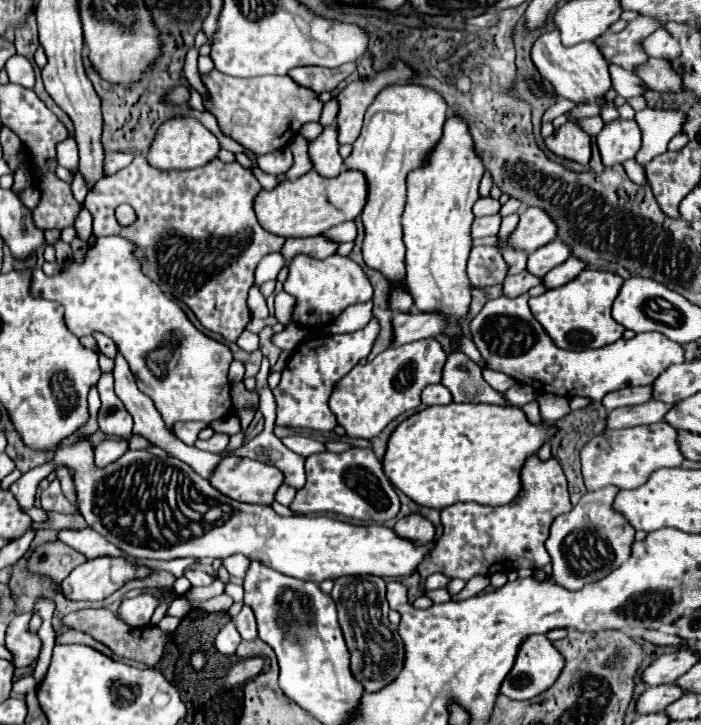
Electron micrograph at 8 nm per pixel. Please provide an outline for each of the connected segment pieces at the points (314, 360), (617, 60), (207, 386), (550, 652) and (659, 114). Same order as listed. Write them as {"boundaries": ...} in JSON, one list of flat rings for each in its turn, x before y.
{"boundaries":[[[378,320,352,334,332,334,326,338,310,338,296,346,292,358,282,370,280,384,272,390,276,400,276,426,288,428,312,428,312,430,334,430,338,426,336,416,328,408,332,386,348,374,360,358,366,358,378,336]],[[636,18,632,22,628,22,628,26,618,32,606,32,600,38,594,40,594,44,598,46,598,50,602,52,602,56,606,58,608,64,616,64,624,70,630,70,632,74,636,74,638,66,648,62,648,56,642,50,642,40,652,34,656,30,656,22,652,22,652,18]],[[120,236,98,238,96,246,92,246,86,254,84,264,72,264,68,270,46,278,40,268,34,268,30,278,30,294,46,300,54,300,64,306,64,322,72,334,86,336,92,332,102,332,110,336,116,348,124,354,130,364,130,370,136,378,138,388,152,398,156,410,160,412,166,428,174,432,176,422,202,420,210,424,216,418,226,416,232,410,230,402,230,384,228,384,228,366,234,360,232,352,226,344,220,344,200,330,192,326,186,318,184,310,176,304,176,300,168,298,150,278,140,272,140,262,132,258,134,246]],[[544,634,528,636,528,638,524,638,524,642,518,648,516,662,514,662,510,674,506,676,506,680,502,682,500,692,512,700,528,700,540,692,544,692,546,686,552,686,552,682,556,680,556,674,560,674,562,668,564,668,564,658,560,656,560,652,552,646,552,642]],[[644,108,642,112,636,112,636,122,642,130,642,146,636,154,636,162,646,168,648,162,668,150,670,138,682,132,684,114,674,110]]]}

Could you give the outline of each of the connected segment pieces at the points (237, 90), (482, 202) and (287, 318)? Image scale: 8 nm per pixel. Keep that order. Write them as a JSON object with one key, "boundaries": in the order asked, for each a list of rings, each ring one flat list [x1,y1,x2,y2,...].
{"boundaries":[[[212,70,202,80,210,92,210,100,206,100,204,106,218,118,222,132,258,156,284,148,296,136,292,128,300,128,306,122,318,122,320,118,322,102,316,94,296,86,288,76,234,78]],[[480,198,474,206,474,216,492,216,498,214,500,210,500,202,494,198]],[[286,292,276,294,276,320,280,324,292,322,292,306,294,306,294,298,290,294]]]}

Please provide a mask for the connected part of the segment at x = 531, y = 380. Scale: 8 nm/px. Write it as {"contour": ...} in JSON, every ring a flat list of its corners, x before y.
{"contour":[[522,294,518,298,500,296,496,300,486,302,484,308,480,310,480,314,472,320,470,330,472,330,474,344,478,346,480,354,488,362,488,368,504,372,510,378,518,380,520,384,532,386,538,394,548,392,548,394,556,394,556,396,564,396,564,398,582,396,582,398,590,398,592,402,600,402,608,392,622,390,626,386,648,386,656,380,656,374,660,374,666,366,684,362,684,348,660,332,642,332,630,340,620,338,618,342,608,344,604,348,596,348,596,350,582,350,582,352,562,350,552,342,552,338,540,326,540,322,536,318,532,318,532,312,528,306,528,294]]}

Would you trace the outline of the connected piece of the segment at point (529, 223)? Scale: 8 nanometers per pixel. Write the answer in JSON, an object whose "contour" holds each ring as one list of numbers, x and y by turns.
{"contour":[[524,208,520,212,518,226,506,240,498,238,496,246,500,252,512,246,512,250,524,250,530,254,536,248,548,244,554,236,556,236,556,224,548,218,548,214,544,214,544,210]]}

